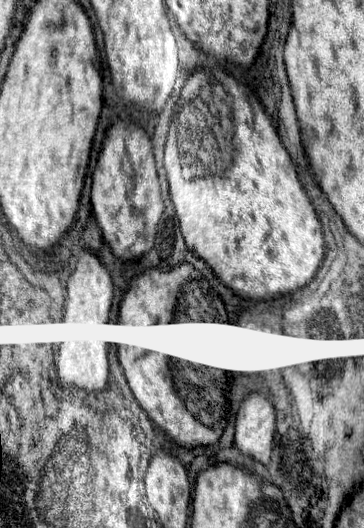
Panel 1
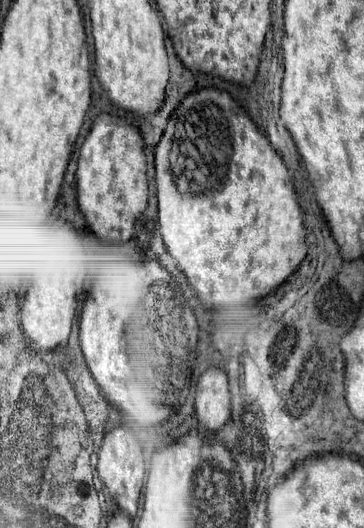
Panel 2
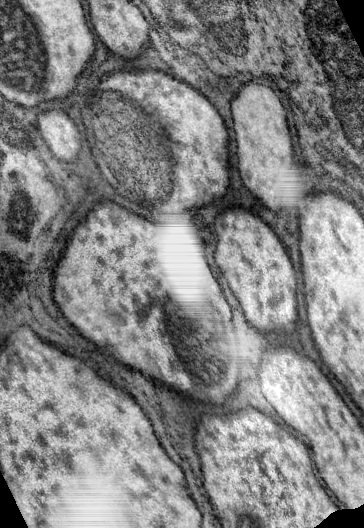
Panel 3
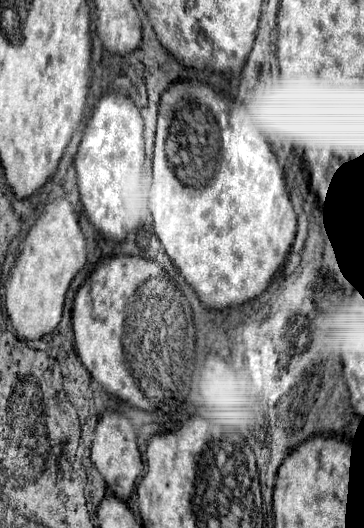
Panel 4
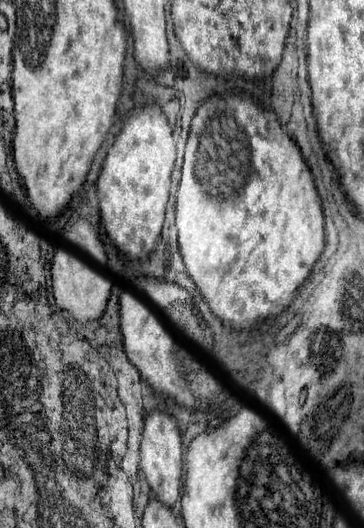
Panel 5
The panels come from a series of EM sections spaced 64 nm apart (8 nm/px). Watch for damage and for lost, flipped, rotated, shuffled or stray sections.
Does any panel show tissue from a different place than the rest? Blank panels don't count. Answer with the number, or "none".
none

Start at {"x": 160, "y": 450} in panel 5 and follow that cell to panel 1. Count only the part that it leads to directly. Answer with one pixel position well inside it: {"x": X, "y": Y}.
{"x": 166, "y": 482}

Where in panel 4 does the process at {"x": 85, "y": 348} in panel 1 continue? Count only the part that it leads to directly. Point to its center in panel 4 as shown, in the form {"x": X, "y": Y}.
{"x": 54, "y": 253}

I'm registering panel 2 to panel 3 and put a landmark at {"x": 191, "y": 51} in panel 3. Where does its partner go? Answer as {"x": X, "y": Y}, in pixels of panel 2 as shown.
{"x": 75, "y": 398}

